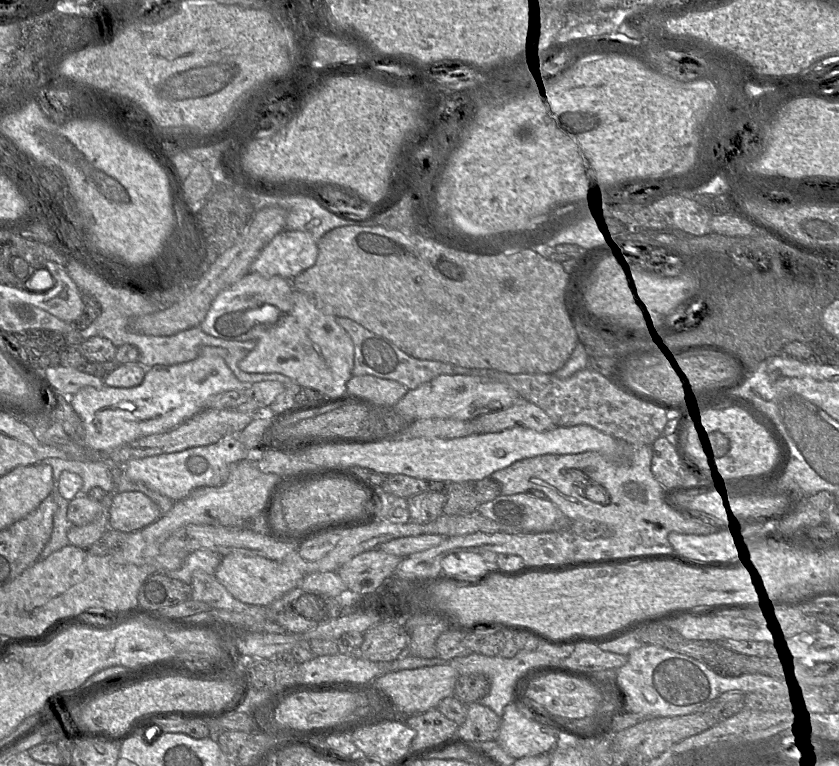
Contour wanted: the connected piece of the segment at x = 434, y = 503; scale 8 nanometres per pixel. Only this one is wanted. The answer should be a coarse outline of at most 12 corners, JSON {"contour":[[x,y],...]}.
{"contour":[[445,493],[407,499],[409,520],[428,523],[442,514]]}

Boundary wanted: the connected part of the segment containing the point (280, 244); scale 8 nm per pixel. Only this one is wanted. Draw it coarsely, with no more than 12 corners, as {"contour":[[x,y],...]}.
{"contour":[[283,230],[250,272],[292,280],[315,263],[308,232]]}

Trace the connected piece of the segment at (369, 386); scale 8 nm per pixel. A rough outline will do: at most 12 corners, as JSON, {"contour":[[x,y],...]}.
{"contour":[[351,376],[343,394],[383,409],[407,391],[396,381]]}

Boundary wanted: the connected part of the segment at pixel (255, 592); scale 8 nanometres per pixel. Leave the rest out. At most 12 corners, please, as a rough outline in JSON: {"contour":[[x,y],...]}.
{"contour":[[222,556],[214,576],[238,601],[266,607],[304,573],[260,556]]}

